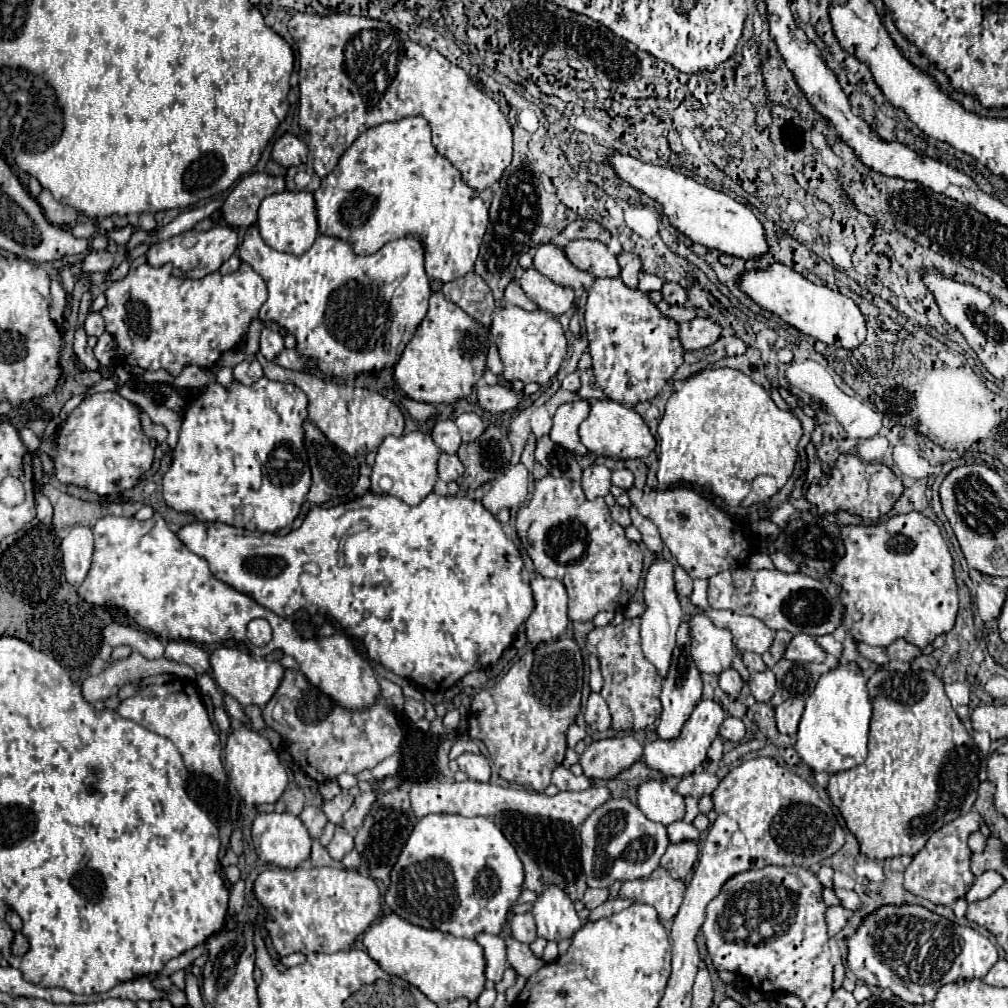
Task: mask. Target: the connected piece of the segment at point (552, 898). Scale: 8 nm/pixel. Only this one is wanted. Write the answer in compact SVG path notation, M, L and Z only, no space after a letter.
M554 883L546 885L546 889L538 895L532 905L532 915L536 919L538 937L548 941L562 941L572 937L582 927L568 893Z

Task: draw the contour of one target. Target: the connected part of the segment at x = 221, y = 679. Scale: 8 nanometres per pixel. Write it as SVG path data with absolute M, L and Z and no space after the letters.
M220 647L210 655L212 675L216 685L226 693L232 695L240 705L260 705L264 707L272 695L278 689L278 683L282 681L284 667L278 661L266 661L266 659L254 659L250 653L234 649L234 647Z

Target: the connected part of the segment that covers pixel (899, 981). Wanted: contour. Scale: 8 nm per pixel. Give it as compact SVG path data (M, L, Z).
M884 905L868 915L856 935L848 939L848 965L854 975L866 985L892 989L894 995L914 1005L930 1003L938 987L946 983L974 977L982 979L996 961L998 951L988 937L920 905Z

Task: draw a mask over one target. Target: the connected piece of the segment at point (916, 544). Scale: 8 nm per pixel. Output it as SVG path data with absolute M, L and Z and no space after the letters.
M906 513L906 515L896 515L896 517L890 517L890 519L884 519L880 521L878 525L870 525L870 527L864 527L864 525L850 525L850 527L842 527L840 529L840 535L842 535L842 541L844 541L844 547L846 547L846 553L844 557L836 563L834 571L832 571L832 579L834 583L838 583L842 587L842 593L840 593L840 599L846 607L846 613L844 613L844 625L846 629L852 633L852 637L856 641L862 641L866 645L876 645L876 647L886 647L890 643L894 643L898 637L918 645L920 649L926 647L928 643L934 641L936 635L944 635L952 629L954 621L956 621L956 613L958 613L958 587L956 587L956 579L954 579L954 569L952 569L952 557L950 557L950 551L948 551L948 545L938 529L938 525L924 517L922 513Z

